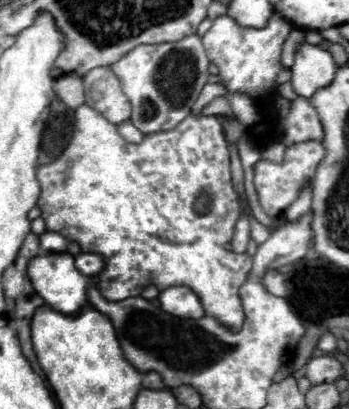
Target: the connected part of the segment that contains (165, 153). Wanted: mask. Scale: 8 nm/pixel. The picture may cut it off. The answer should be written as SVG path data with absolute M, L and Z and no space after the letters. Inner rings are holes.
M82 104L76 108L70 144L54 162L38 168L38 182L42 186L38 206L46 230L60 232L66 240L78 242L82 252L102 256L104 268L98 272L98 290L106 300L120 302L130 296L140 296L150 284L158 290L184 284L200 296L208 316L216 316L216 320L232 330L242 328L244 310L238 290L252 268L250 256L226 250L222 242L230 242L228 234L214 234L212 242L212 228L234 228L240 218L240 202L230 178L228 144L218 116L188 114L174 130L146 136L140 144L130 144L98 110Z

